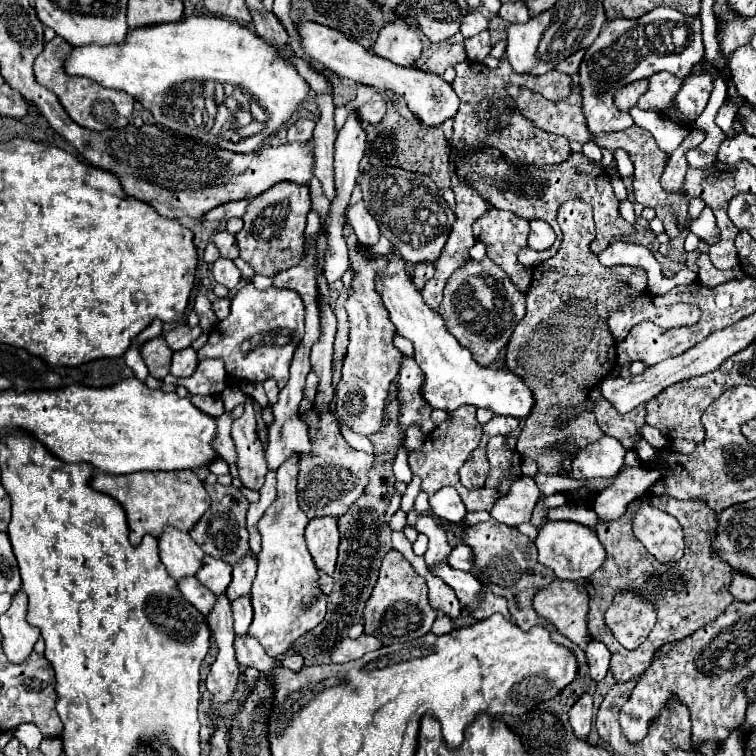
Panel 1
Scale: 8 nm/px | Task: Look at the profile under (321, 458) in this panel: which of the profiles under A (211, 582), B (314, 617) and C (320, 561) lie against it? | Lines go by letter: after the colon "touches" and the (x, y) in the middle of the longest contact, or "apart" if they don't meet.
A: apart
B: touches (304, 513)
C: touches (323, 517)

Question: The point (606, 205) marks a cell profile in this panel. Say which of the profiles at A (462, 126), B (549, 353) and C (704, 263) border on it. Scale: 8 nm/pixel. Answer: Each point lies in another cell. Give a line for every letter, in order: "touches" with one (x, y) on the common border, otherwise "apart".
A: touches (508, 160)
B: touches (561, 231)
C: apart

